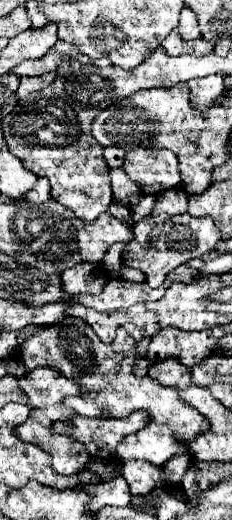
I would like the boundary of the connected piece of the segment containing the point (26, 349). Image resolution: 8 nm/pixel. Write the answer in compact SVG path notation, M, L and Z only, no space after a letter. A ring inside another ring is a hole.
M75 318L71 320L71 326L63 324L63 328L41 328L37 336L29 338L21 346L21 358L29 372L39 366L49 366L65 374L69 380L75 380L83 388L83 400L107 406L115 418L129 416L135 410L151 412L151 422L147 428L125 436L125 440L119 442L119 460L143 458L151 464L163 466L165 458L173 458L173 454L189 454L189 442L211 428L207 420L179 396L177 388L163 388L149 376L137 378L133 374L133 362L137 360L135 340L123 332L123 328L119 328L117 338L111 344L103 344L89 324ZM161 454L165 454L163 460Z

